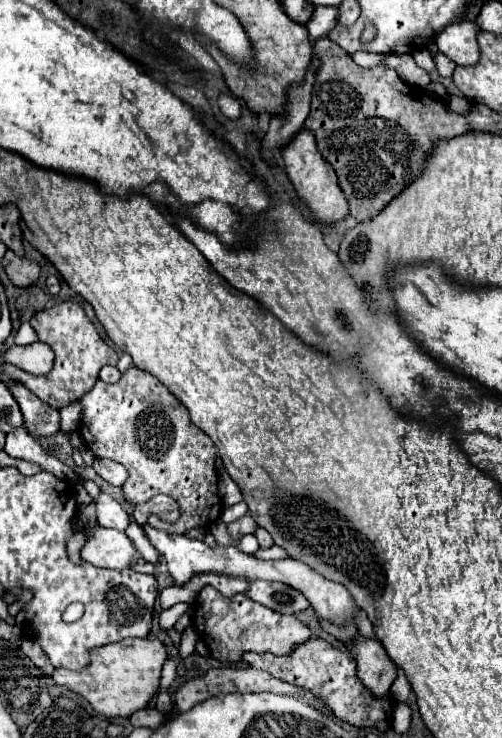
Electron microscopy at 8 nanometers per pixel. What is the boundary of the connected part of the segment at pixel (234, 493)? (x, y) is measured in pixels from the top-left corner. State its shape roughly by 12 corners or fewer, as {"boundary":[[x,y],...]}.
{"boundary":[[216,459],[220,469],[220,493],[224,505],[242,501],[238,485],[224,471],[222,461]]}

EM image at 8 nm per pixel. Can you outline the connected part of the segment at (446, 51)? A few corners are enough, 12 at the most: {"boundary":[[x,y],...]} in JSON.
{"boundary":[[446,25],[436,39],[456,65],[478,63],[478,25]]}

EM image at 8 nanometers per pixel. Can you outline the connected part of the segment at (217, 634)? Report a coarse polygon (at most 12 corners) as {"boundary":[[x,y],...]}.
{"boundary":[[204,587],[192,627],[218,661],[288,655],[310,639],[294,615]]}

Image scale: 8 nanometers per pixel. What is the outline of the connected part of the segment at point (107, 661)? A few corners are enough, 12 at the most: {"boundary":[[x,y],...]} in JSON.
{"boundary":[[158,639],[90,651],[52,679],[104,717],[130,717],[158,693]]}

